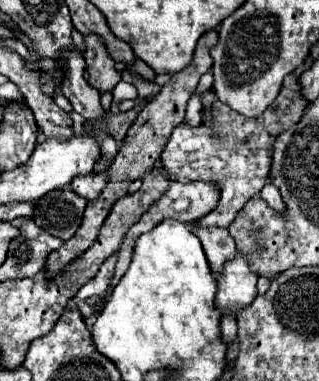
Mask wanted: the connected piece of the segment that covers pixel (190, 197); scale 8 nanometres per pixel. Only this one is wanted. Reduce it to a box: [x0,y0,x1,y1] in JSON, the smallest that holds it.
[111,182,219,288]

